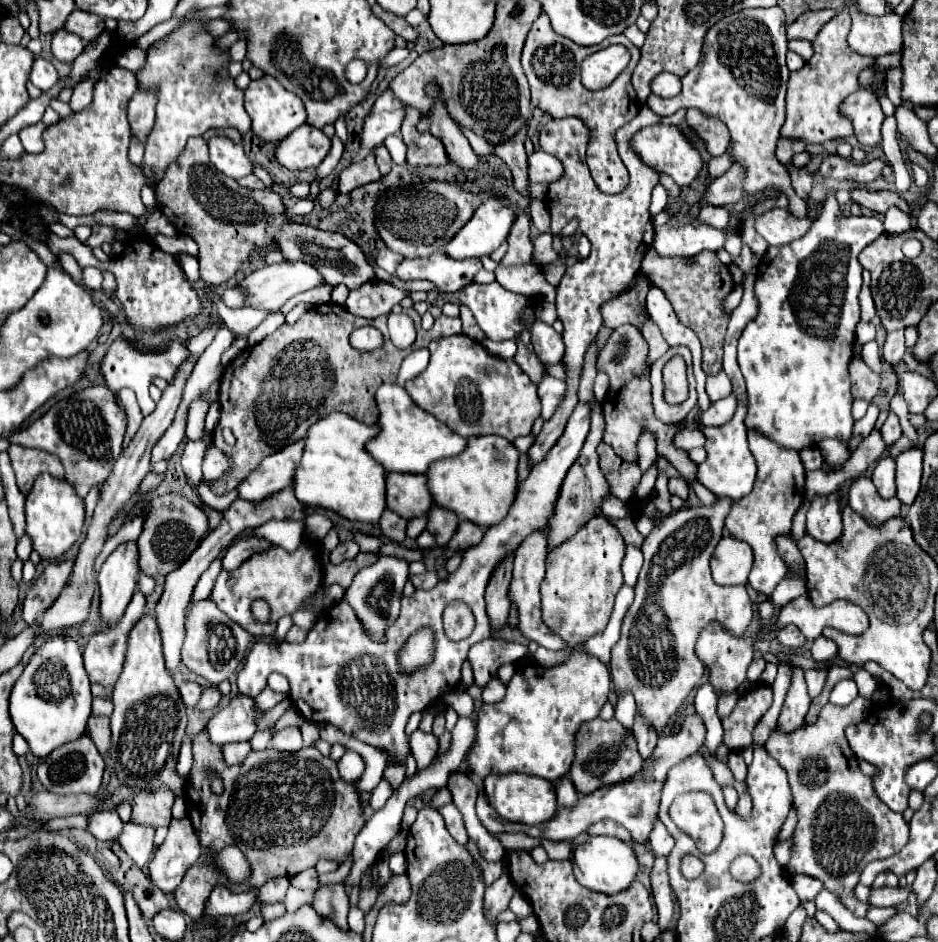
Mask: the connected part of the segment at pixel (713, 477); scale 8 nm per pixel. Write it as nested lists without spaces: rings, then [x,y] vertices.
[[[735,338],[725,342],[723,345],[723,362],[722,368],[726,372],[733,384],[733,392],[739,398],[739,406],[735,416],[723,424],[723,426],[703,426],[699,424],[699,418],[695,418],[695,428],[701,430],[707,438],[705,442],[705,450],[707,450],[707,460],[697,464],[697,480],[711,490],[715,496],[729,496],[731,500],[739,500],[743,496],[747,496],[753,488],[755,482],[755,474],[757,474],[757,464],[755,458],[751,456],[751,450],[747,446],[747,428],[745,428],[745,416],[747,416],[747,388],[743,384],[743,374],[741,374],[737,361],[737,345],[738,340]]]

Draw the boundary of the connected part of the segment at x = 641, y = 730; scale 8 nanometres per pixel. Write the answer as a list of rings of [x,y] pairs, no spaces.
[[[637,714],[635,716],[635,726],[633,726],[633,736],[637,740],[637,748],[639,748],[639,754],[643,758],[651,756],[651,752],[655,750],[655,744],[657,744],[657,734],[645,724],[645,720]]]

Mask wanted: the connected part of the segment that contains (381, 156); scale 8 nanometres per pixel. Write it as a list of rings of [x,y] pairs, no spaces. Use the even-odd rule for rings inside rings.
[[[379,146],[379,148],[375,148],[373,152],[375,152],[375,156],[377,156],[377,166],[379,166],[381,176],[387,176],[387,174],[391,172],[391,166],[393,166],[389,150],[387,150],[385,146]]]

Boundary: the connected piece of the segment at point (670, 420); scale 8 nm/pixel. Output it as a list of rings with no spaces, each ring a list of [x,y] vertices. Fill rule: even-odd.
[[[683,346],[679,348],[669,348],[659,360],[655,360],[653,368],[651,368],[651,384],[653,384],[653,408],[655,408],[655,416],[665,422],[665,424],[675,424],[681,422],[697,404],[697,392],[695,392],[695,380],[693,380],[693,368],[691,368],[691,352]],[[673,356],[687,356],[687,370],[689,370],[689,398],[679,404],[679,406],[669,406],[663,400],[663,384],[661,384],[661,368],[665,366],[665,362]]]

